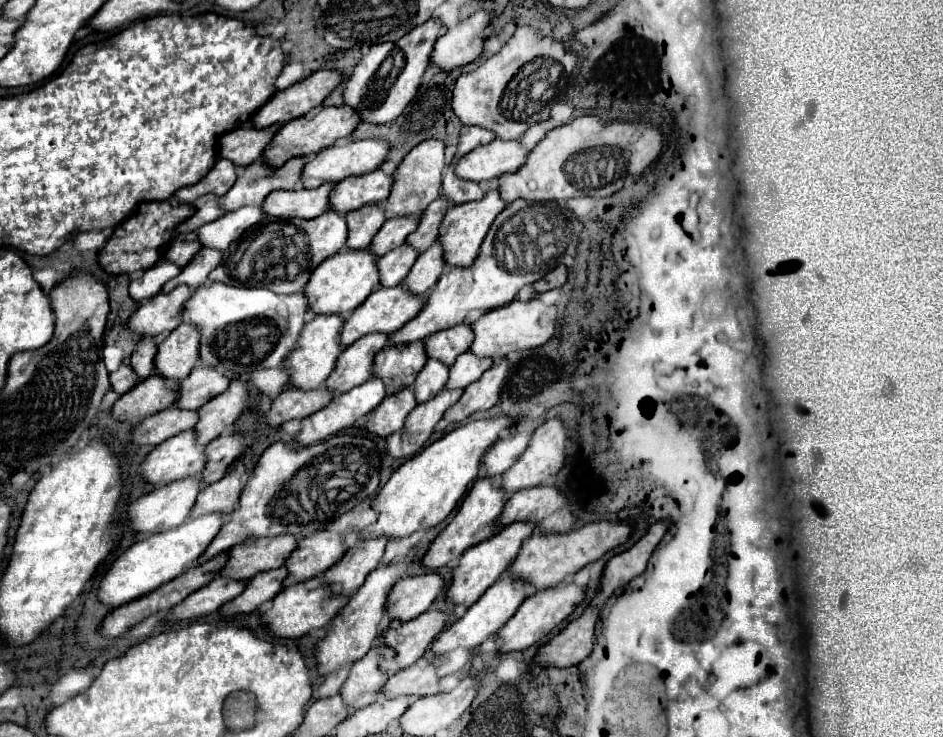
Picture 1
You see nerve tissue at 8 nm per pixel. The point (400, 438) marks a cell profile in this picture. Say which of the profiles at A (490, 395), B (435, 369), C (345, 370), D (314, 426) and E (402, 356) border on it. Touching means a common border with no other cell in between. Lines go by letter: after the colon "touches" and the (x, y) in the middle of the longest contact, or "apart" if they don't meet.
A: touches (451, 406)
B: touches (431, 398)
C: apart
D: apart
E: apart

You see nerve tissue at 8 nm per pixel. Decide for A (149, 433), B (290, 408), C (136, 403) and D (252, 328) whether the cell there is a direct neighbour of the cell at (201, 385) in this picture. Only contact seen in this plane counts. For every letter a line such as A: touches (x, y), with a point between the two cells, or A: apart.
A: touches (184, 408)
B: apart
C: touches (177, 396)
D: touches (214, 368)

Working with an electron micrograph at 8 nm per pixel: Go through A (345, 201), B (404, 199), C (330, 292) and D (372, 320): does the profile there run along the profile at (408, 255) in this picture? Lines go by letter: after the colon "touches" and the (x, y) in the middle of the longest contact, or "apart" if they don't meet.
A: apart
B: apart
C: touches (378, 271)
D: touches (388, 286)

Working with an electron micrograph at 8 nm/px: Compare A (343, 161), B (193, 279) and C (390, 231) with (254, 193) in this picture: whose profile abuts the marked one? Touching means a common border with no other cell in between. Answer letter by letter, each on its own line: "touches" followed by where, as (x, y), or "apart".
A: touches (301, 171)
B: apart
C: apart

